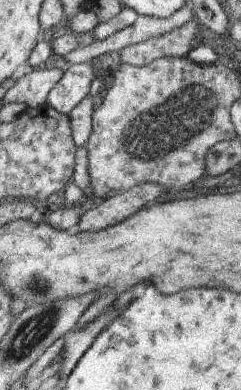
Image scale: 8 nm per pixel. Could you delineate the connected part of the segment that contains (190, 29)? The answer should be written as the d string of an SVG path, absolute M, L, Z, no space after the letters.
M194 16L182 27L169 31L160 37L151 37L146 41L129 45L121 49L120 61L131 66L145 66L155 59L186 58L191 48L191 42L196 36L195 31L198 21Z

